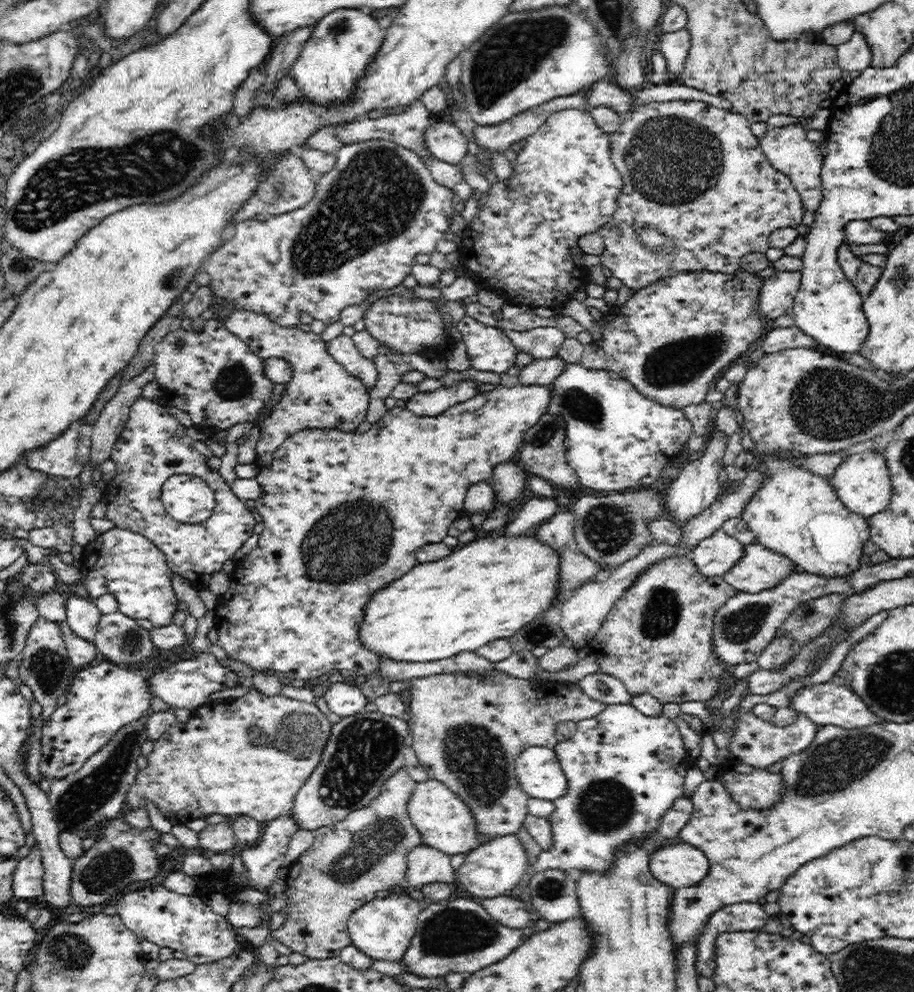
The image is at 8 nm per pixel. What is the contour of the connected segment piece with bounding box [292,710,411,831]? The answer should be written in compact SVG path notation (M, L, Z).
M376 712L354 713L353 716L342 718L338 724L330 724L330 732L322 749L321 760L313 769L308 781L294 799L292 813L298 819L299 828L315 831L318 828L336 824L345 817L361 808L367 807L373 799L380 795L384 782L397 770L404 768L404 738L411 734L406 719L386 716Z

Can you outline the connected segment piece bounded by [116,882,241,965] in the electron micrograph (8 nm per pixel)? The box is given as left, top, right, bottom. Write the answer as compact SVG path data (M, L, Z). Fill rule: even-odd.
M159 882L149 888L125 894L117 903L122 923L138 938L172 950L182 950L197 965L216 962L230 956L241 945L227 918L212 911L199 894L178 894Z

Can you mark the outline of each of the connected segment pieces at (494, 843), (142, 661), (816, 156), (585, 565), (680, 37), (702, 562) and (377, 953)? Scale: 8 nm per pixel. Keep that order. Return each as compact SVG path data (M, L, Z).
M515 833L496 837L484 842L482 846L466 853L464 862L455 872L456 881L476 899L500 896L506 890L514 890L528 866L527 849Z
M120 611L100 617L92 641L98 654L122 668L145 666L153 655L149 631Z
M790 124L783 127L769 127L768 132L759 138L759 145L769 164L778 172L784 174L796 187L802 205L802 224L810 227L814 220L816 208L823 200L821 192L821 155L818 144L806 137L808 128L800 124Z
M571 511L556 513L532 530L536 530L536 538L554 548L553 552L560 558L560 596L566 590L595 582L594 576L604 569L602 563L592 560L579 548L574 535L575 516Z
M680 30L661 34L656 45L664 55L667 71L677 76L681 74L684 63L690 50L691 40L688 30Z
M722 529L703 537L688 554L699 571L707 576L723 576L743 558L743 546Z
M403 892L386 894L383 899L374 899L356 908L348 917L347 930L353 945L371 959L400 961L420 928L418 914L422 909L418 901Z

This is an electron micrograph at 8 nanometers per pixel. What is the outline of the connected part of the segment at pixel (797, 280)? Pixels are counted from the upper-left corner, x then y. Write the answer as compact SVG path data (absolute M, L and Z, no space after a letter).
M776 271L763 282L760 289L760 306L767 320L775 320L791 311L795 294L801 283L801 271Z

